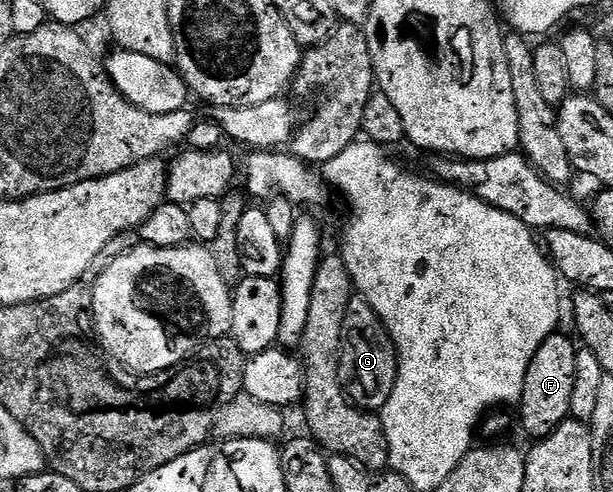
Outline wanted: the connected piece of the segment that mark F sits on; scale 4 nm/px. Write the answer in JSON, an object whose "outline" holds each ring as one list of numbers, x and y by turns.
{"outline":[[556,333,551,335,533,353,533,361,529,361,529,373,525,373,525,389,519,398,517,410,523,427,538,441,549,437,571,413,573,401,573,377,577,373,577,343,574,338]]}

